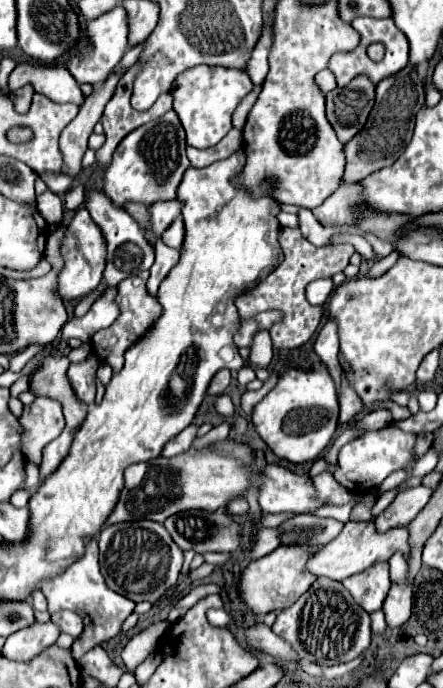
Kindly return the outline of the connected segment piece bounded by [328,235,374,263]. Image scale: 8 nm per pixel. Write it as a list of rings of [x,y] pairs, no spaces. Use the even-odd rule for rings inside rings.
[[[338,235],[338,239],[334,239],[334,243],[328,243],[328,245],[340,245],[340,243],[350,243],[368,263],[374,263],[374,251],[370,243],[362,239],[362,235]]]

